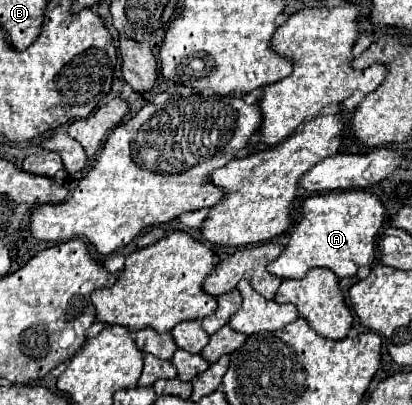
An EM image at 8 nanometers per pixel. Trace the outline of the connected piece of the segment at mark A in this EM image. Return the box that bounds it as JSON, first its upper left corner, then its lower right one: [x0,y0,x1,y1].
[267,191,385,279]

